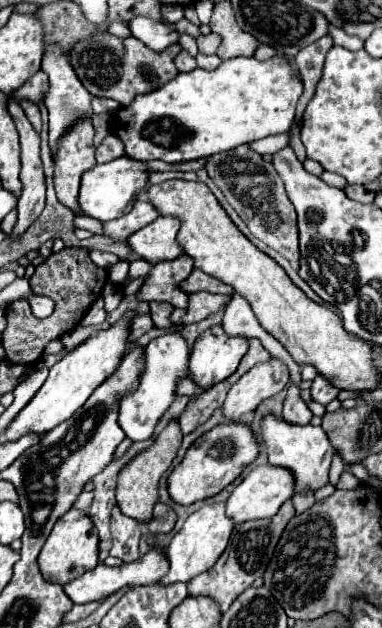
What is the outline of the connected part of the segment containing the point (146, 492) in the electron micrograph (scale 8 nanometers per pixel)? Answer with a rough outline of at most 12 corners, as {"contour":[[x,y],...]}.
{"contour":[[172,421],[152,449],[120,473],[116,501],[126,517],[152,519],[160,477],[182,445]]}

